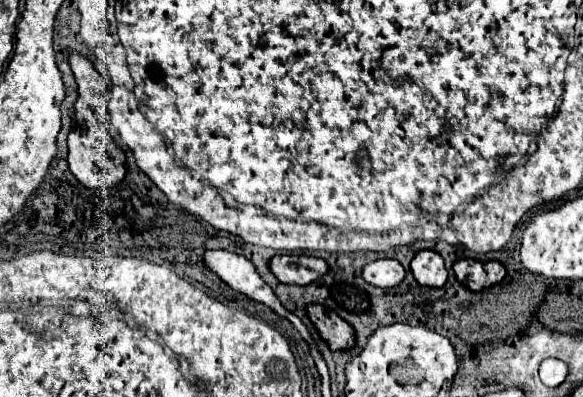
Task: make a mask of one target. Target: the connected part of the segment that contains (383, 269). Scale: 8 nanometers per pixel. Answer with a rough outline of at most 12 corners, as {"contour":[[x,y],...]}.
{"contour":[[377,259],[363,267],[363,279],[389,289],[405,279],[397,259]]}

